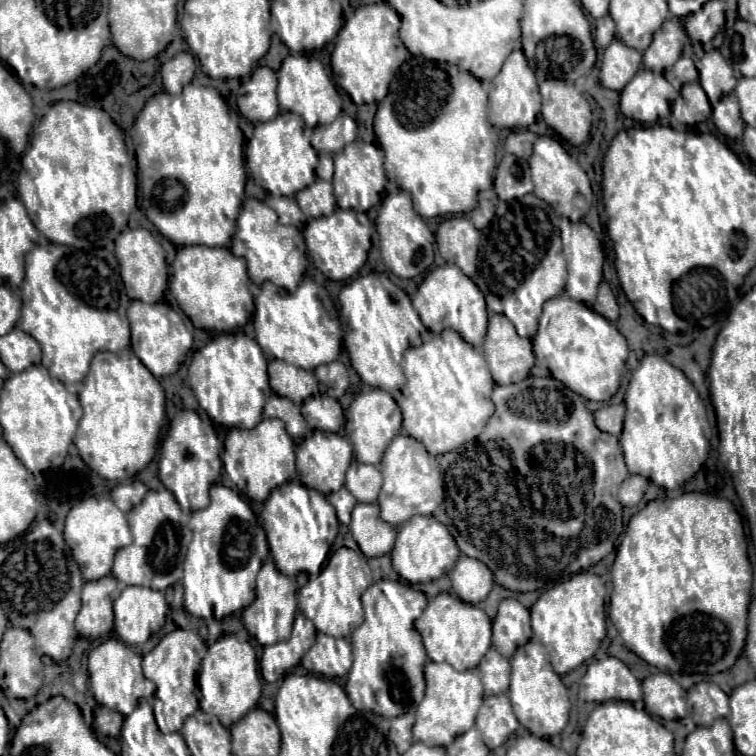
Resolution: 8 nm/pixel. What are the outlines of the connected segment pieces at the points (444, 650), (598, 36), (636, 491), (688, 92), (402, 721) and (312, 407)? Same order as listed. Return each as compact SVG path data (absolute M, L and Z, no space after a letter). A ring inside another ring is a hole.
M440 593L438 597L430 599L426 611L416 621L416 629L422 633L428 657L438 663L440 661L450 663L458 671L474 669L480 663L480 659L486 655L492 643L490 617L482 609L470 603L464 603L450 593Z
M610 15L596 21L596 31L594 31L596 47L606 49L614 41L614 35L616 35L616 29L614 29L614 21L610 19Z
M630 475L624 479L622 487L620 487L620 493L618 493L618 499L624 507L634 507L640 503L640 499L644 497L644 491L646 491L646 485L648 481L640 475Z
M686 83L680 93L682 97L671 106L671 113L675 119L685 125L695 126L710 117L712 109L700 83Z
M406 713L400 715L398 719L392 719L392 729L390 729L390 739L396 745L396 749L400 749L398 753L402 755L412 743L412 725L414 725L414 713Z
M328 395L310 397L302 405L302 415L304 415L308 427L318 429L318 431L336 433L344 425L344 413L342 413L340 403Z

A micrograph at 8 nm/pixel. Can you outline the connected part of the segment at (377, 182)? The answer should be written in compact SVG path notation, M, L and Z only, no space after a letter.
M356 139L354 143L346 145L340 153L334 155L334 195L340 209L352 209L352 211L368 211L370 207L378 205L382 201L386 175L384 175L384 155L382 149L374 143L366 143L362 139Z

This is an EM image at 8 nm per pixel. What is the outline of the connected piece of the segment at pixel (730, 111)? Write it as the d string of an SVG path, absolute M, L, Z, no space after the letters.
M734 93L722 97L718 101L718 105L714 107L714 125L716 129L730 137L730 139L740 139L742 137L742 131L744 131L744 123L742 123L742 117L740 117L740 111L738 111L738 99Z

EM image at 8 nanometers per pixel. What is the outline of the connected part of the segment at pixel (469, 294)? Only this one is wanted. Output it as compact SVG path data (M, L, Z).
M444 265L432 269L426 275L426 279L420 283L416 295L412 297L412 305L418 311L422 323L430 331L442 333L446 327L450 327L458 331L458 335L462 335L462 339L466 339L466 343L470 343L472 347L476 349L482 347L486 337L486 323L488 323L486 301L480 289L474 285L474 281L466 277L456 265Z

